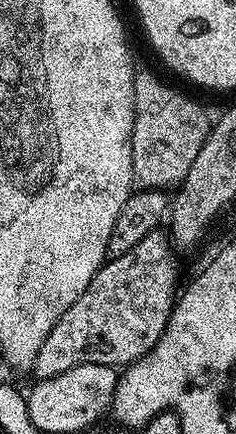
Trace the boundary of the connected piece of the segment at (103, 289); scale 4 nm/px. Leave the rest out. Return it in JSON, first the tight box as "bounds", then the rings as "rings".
{"bounds":[33,235,179,378],"rings":[[[150,235],[141,239],[132,249],[125,251],[125,255],[108,260],[95,272],[94,279],[81,299],[77,299],[77,303],[73,303],[73,307],[69,307],[69,311],[57,319],[53,331],[49,331],[45,343],[41,343],[41,351],[37,351],[33,366],[36,378],[61,375],[61,371],[69,371],[69,367],[85,363],[126,367],[138,357],[143,357],[155,345],[155,340],[167,326],[172,304],[177,297],[175,284],[179,281],[175,257],[167,250],[166,243],[157,236]]]}

